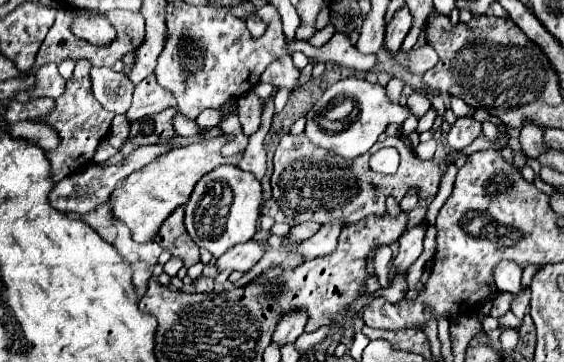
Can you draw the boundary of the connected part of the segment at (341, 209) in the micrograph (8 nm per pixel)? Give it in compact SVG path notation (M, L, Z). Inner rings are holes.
M285 135L273 155L275 171L271 177L273 185L273 197L283 211L285 217L295 219L295 223L301 221L317 221L317 223L333 223L335 219L343 219L345 225L357 223L365 217L383 217L387 215L385 199L387 195L393 195L397 203L415 189L419 201L431 203L437 195L439 181L443 177L441 165L437 165L433 159L421 161L413 149L409 149L403 141L403 137L387 137L383 147L397 147L401 153L401 163L397 173L383 175L375 173L369 167L369 157L375 153L373 149L357 159L341 159L335 153L329 153L317 145L313 145L305 135Z

